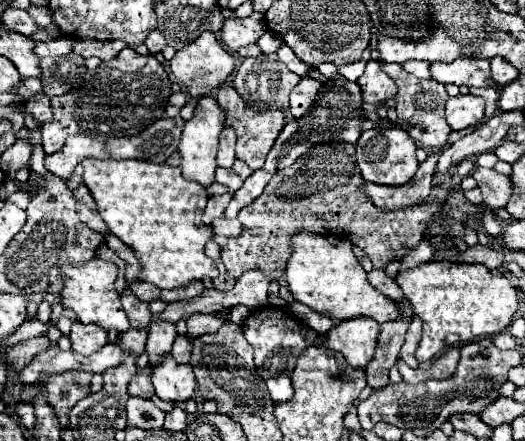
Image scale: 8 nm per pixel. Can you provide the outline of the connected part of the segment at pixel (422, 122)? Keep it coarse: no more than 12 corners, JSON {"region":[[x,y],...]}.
{"region":[[398,63],[384,71],[398,85],[398,123],[422,147],[444,147],[448,93]]}

